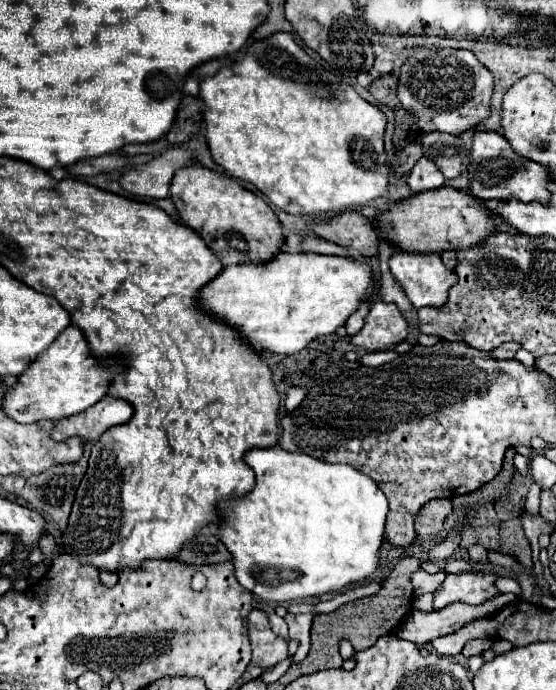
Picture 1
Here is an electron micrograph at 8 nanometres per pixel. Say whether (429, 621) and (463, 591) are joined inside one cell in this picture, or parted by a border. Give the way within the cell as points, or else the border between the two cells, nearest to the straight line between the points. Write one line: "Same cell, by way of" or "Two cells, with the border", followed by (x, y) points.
Two cells, with the border (433, 609), (442, 610), (449, 604), (457, 602), (478, 606), (485, 604), (486, 601), (491, 600), (491, 598), (500, 593)

